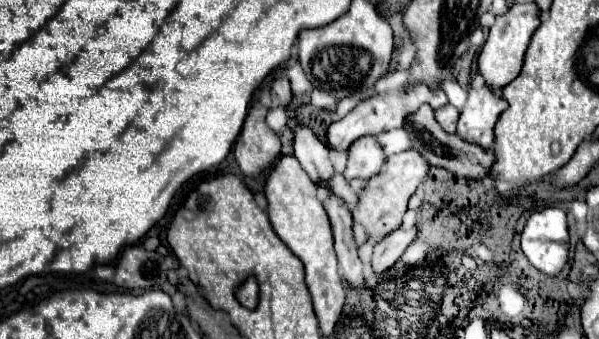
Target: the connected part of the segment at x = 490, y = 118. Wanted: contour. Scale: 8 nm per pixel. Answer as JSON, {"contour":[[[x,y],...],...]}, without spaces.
{"contour":[[[485,84],[473,88],[459,116],[457,136],[469,144],[489,150],[493,144],[493,126],[505,108],[507,102],[503,102],[503,98]]]}

